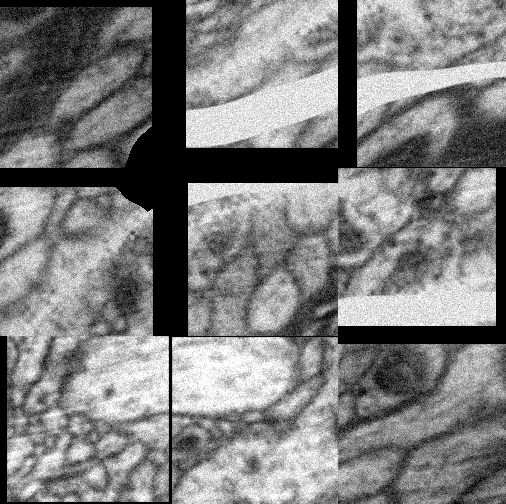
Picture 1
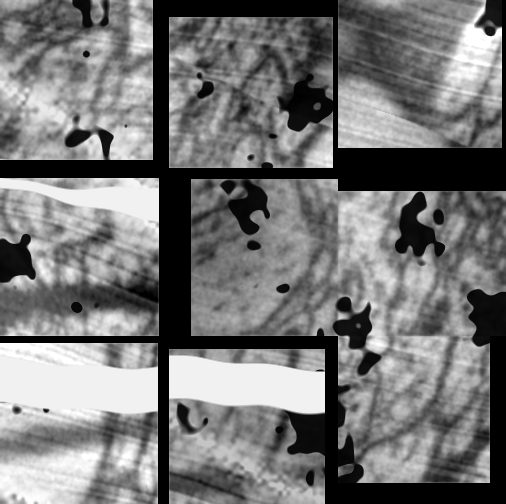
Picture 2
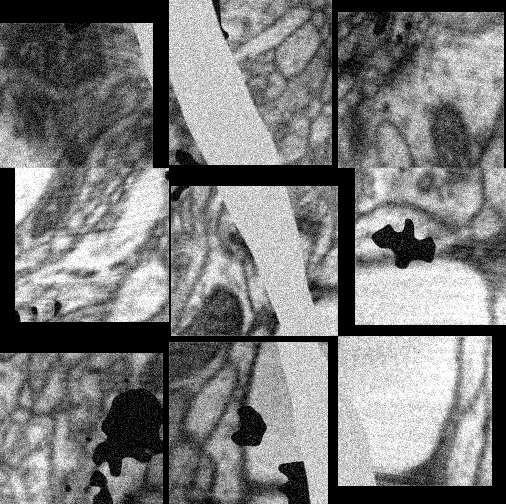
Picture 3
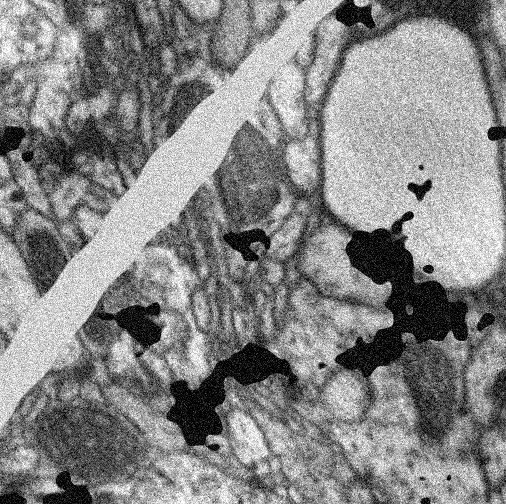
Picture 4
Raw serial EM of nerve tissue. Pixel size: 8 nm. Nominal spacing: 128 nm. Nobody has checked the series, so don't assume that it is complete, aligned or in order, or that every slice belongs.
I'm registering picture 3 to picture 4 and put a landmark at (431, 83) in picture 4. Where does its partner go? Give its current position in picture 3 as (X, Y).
(388, 417)

